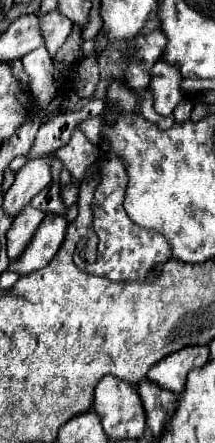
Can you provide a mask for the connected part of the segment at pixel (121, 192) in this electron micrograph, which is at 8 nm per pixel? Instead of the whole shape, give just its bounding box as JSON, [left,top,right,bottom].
[75,151,171,281]

